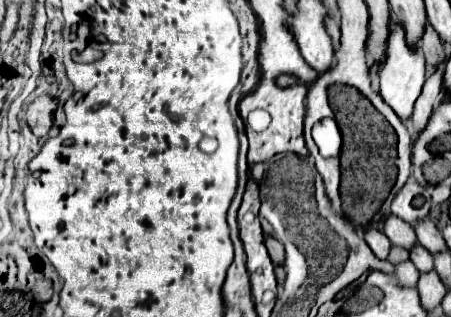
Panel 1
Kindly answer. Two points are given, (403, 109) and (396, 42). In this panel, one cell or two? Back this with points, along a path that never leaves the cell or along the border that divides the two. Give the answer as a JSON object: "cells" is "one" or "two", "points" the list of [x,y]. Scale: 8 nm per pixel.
{"cells":"one","points":[[398,76]]}

